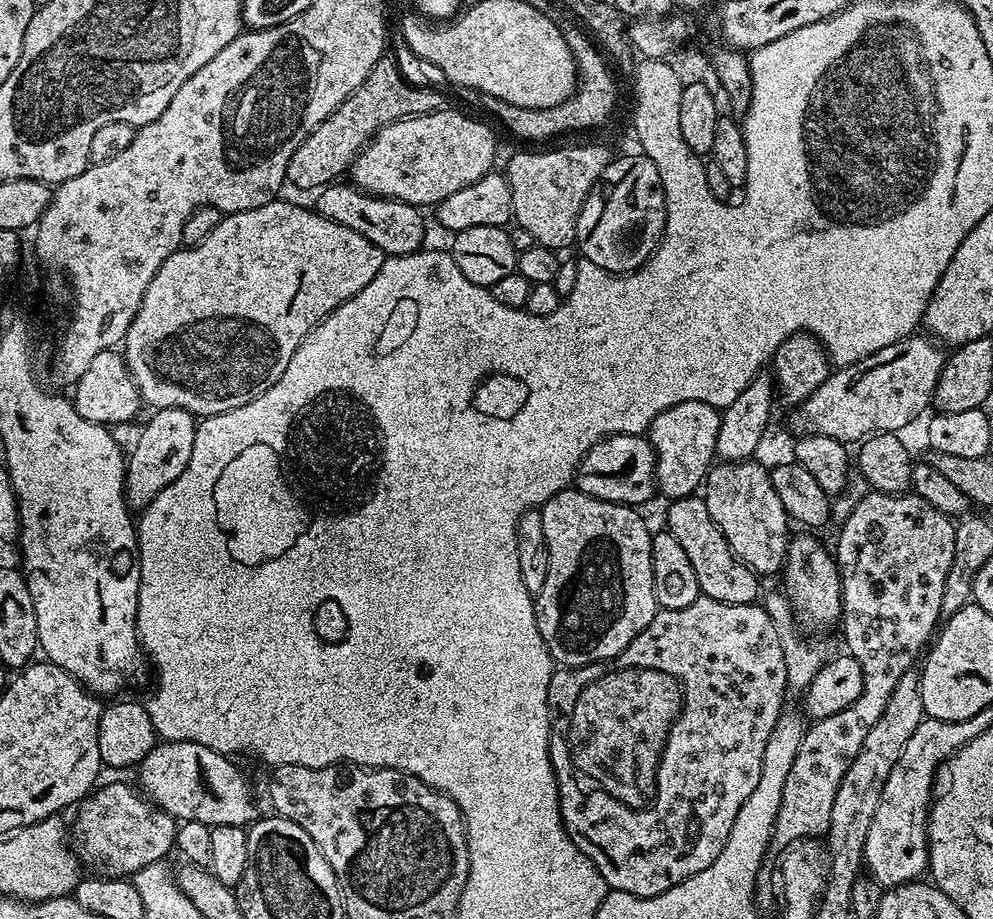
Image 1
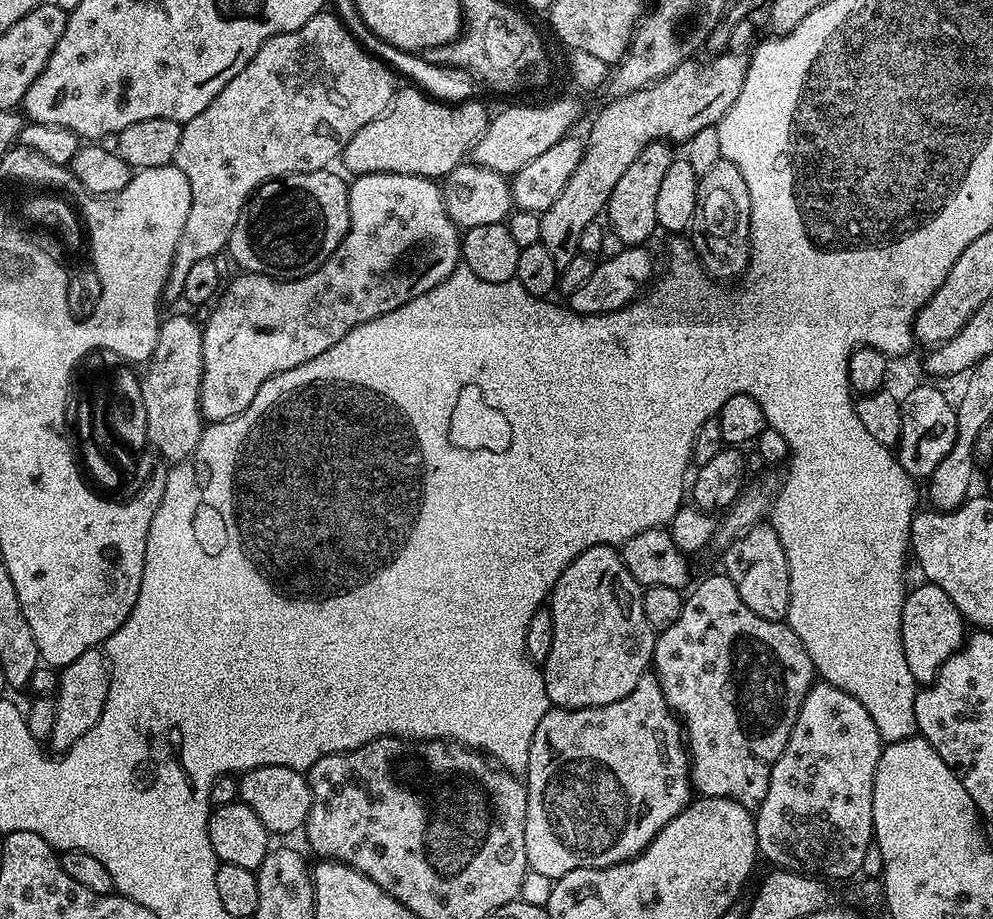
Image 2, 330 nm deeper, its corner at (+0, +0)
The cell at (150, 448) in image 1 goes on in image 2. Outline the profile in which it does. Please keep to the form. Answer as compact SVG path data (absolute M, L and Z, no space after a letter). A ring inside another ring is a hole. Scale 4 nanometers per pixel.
M385 172L357 176L348 186L348 209L348 232L340 248L318 270L297 280L250 272L240 274L229 288L227 285L223 289L222 299L202 324L200 415L208 424L233 420L254 402L254 394L262 390L262 382L274 378L274 374L294 370L294 366L302 366L310 358L318 358L334 342L346 338L354 326L398 310L398 306L426 294L426 290L434 290L461 263L462 232L448 217L444 193L435 180Z

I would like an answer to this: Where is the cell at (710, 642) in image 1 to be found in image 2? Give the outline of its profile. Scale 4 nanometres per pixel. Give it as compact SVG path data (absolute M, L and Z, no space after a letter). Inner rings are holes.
M652 674L644 675L638 682L638 686L634 686L634 690L626 698L622 698L618 702L610 702L606 706L597 708L549 707L542 722L538 722L536 739L530 746L526 776L528 809L526 810L526 834L524 837L526 838L528 867L533 873L549 876L549 881L552 882L579 868L609 868L615 864L625 864L627 860L633 860L683 808L688 807L694 796L690 775L690 757L686 747L686 733L676 713L668 707L659 679Z

